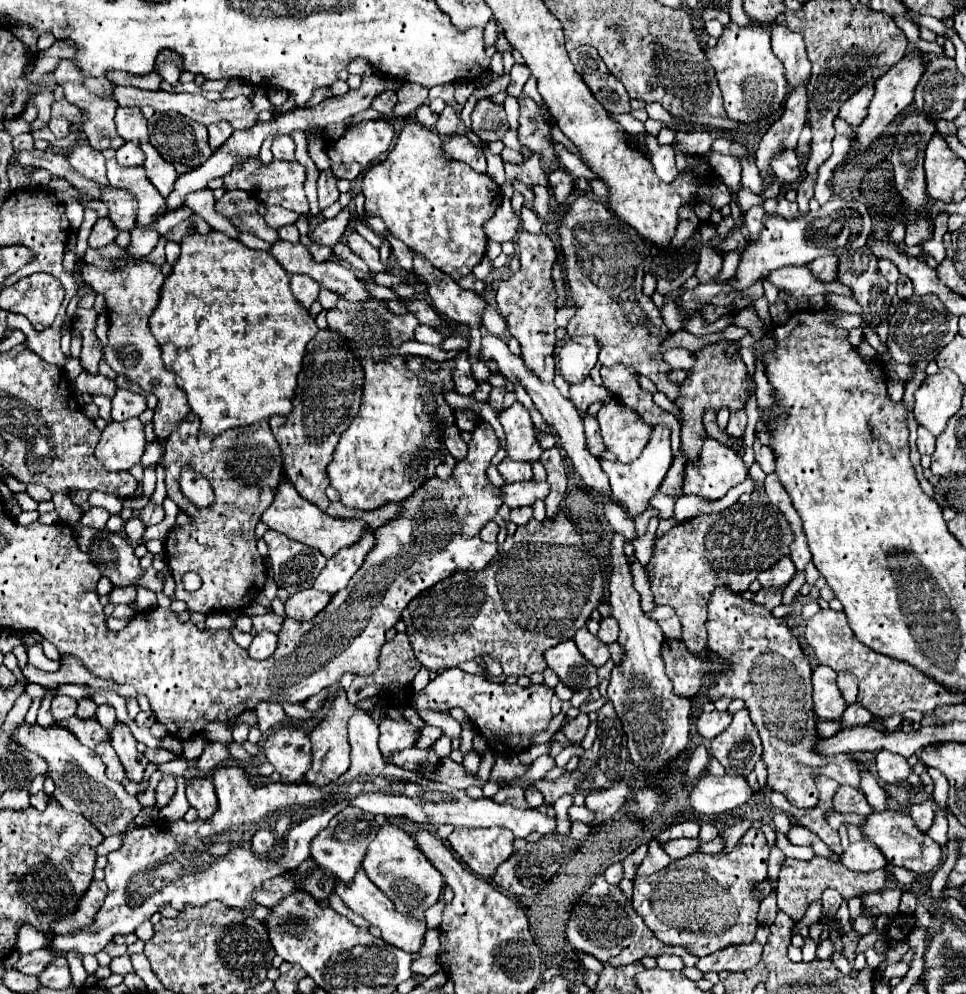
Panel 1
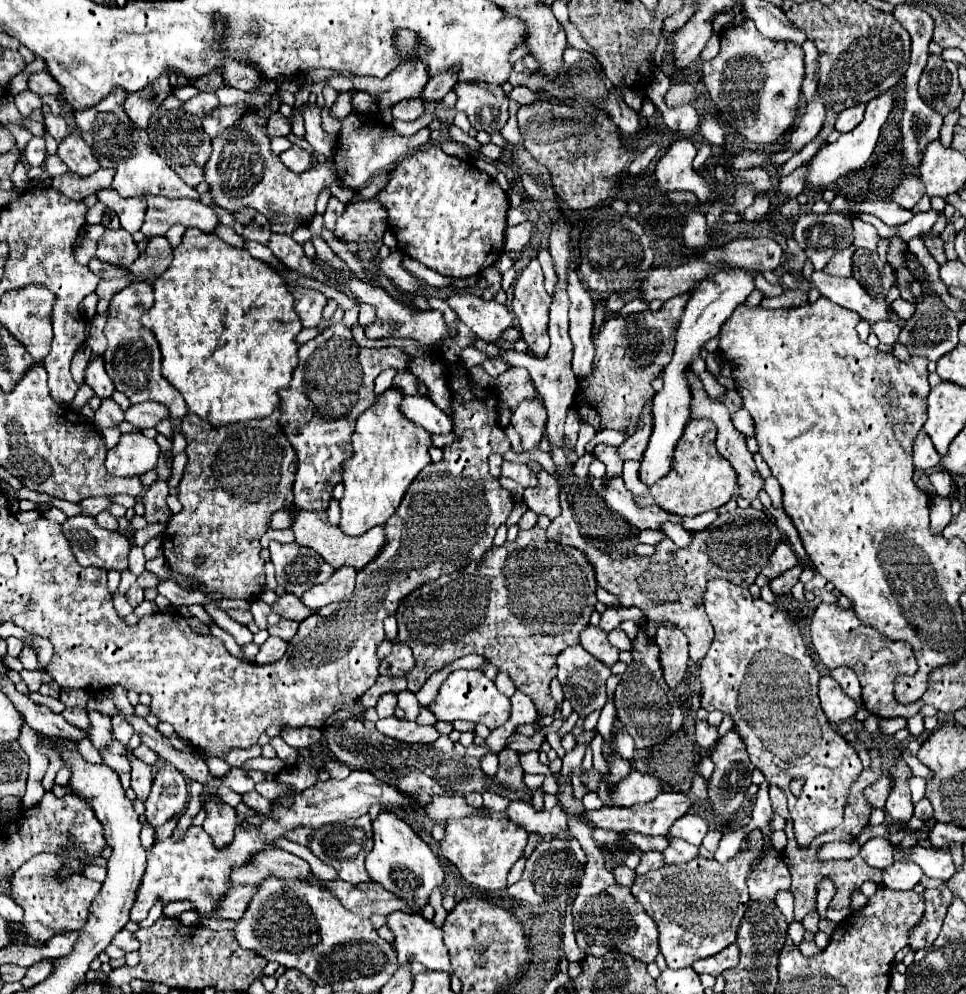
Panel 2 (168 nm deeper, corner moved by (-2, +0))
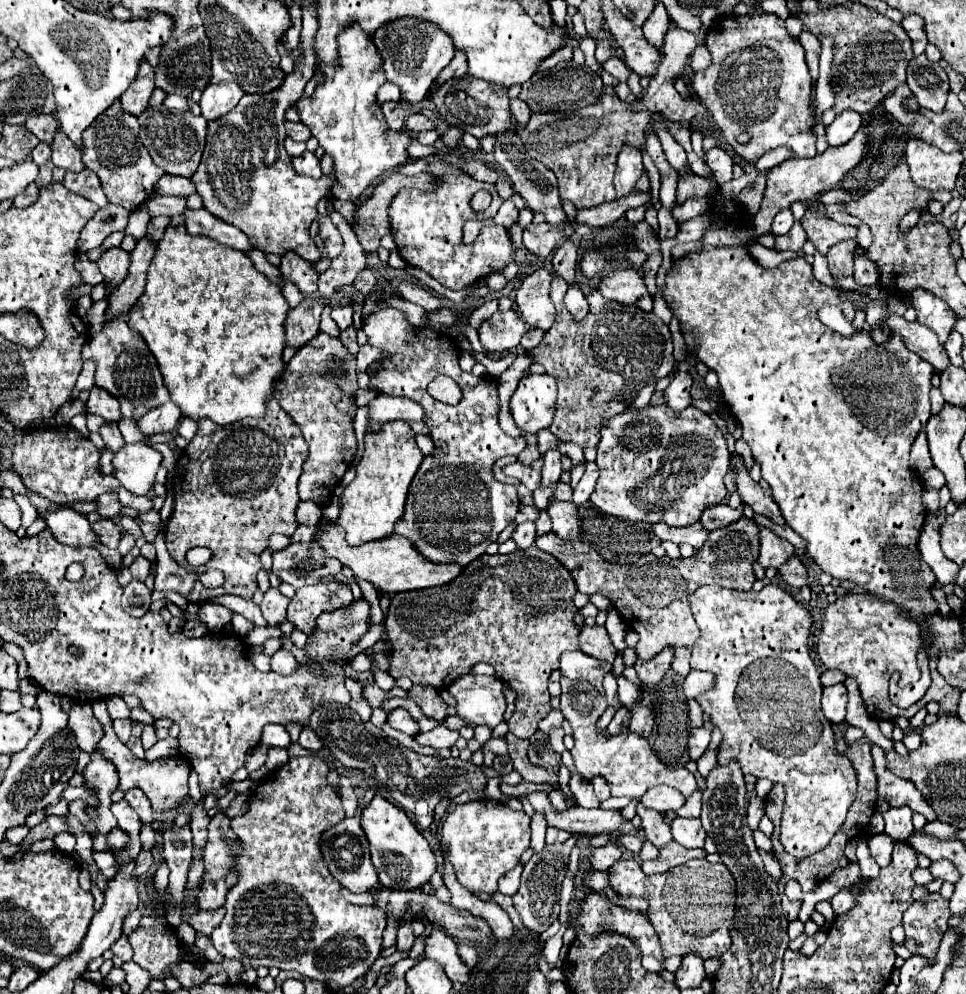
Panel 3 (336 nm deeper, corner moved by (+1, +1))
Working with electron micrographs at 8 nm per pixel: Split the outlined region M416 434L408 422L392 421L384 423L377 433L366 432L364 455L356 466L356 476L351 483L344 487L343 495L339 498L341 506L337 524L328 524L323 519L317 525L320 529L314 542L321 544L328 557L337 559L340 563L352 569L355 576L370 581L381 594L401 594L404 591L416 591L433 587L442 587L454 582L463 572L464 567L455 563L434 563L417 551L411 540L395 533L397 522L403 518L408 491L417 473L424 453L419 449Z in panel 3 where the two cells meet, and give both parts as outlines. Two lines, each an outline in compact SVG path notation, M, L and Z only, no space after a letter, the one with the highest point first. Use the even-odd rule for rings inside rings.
M401 420L384 423L381 431L366 432L364 435L365 453L359 461L359 465L356 466L357 475L347 487L344 487L343 495L339 498L341 510L338 525L343 527L346 532L346 541L350 545L358 546L367 542L384 540L395 533L396 524L404 515L409 487L424 458L424 453L419 449L415 436L416 434L414 430L411 430L408 422Z
M323 519L317 525L320 529L314 542L321 544L328 557L352 569L355 576L370 581L381 594L401 594L404 591L416 591L433 587L442 587L454 582L464 567L455 563L434 563L417 551L411 540L394 533L387 539L367 542L358 546L346 541L346 532L337 524L328 524Z

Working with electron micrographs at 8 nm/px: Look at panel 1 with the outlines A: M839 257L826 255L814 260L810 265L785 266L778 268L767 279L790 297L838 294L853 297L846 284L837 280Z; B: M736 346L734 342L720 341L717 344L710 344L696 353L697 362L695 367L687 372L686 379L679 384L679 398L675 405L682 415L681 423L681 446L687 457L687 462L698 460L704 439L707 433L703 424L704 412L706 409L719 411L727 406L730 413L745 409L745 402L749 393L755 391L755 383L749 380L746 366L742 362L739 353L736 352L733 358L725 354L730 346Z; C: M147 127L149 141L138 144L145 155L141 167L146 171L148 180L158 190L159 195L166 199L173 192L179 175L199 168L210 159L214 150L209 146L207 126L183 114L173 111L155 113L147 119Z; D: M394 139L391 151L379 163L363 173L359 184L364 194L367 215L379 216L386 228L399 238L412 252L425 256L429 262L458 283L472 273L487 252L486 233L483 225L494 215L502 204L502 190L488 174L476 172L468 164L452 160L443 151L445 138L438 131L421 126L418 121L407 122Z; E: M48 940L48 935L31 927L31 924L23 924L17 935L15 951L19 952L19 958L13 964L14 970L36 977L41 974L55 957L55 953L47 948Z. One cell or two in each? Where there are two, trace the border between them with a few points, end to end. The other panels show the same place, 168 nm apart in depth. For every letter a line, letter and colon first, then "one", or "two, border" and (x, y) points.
A: two, border (808, 265), (809, 270), (823, 281), (836, 279)
B: one
C: two, border (149, 140), (164, 158), (179, 174)
D: one
E: two, border (46, 947), (34, 949), (27, 953), (19, 953)

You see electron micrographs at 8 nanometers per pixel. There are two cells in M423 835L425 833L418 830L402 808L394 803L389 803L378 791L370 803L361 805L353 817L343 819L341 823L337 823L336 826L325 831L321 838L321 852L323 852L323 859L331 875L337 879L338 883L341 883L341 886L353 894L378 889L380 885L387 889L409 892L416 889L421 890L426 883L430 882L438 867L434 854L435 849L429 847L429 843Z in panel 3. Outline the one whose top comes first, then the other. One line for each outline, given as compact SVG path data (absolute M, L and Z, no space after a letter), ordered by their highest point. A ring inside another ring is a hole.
M381 795L373 797L370 803L361 805L361 829L369 841L369 851L375 870L377 870L380 885L393 890L413 891L421 890L430 882L437 866L434 847L429 847L425 833L418 830L410 817L399 806Z
M358 809L353 817L343 819L341 823L337 823L336 826L325 831L321 838L321 852L323 852L323 859L331 875L337 879L338 883L341 883L341 886L353 894L365 893L365 891L378 889L380 886L378 873L373 866L369 851L369 841L361 829L361 812L362 810Z

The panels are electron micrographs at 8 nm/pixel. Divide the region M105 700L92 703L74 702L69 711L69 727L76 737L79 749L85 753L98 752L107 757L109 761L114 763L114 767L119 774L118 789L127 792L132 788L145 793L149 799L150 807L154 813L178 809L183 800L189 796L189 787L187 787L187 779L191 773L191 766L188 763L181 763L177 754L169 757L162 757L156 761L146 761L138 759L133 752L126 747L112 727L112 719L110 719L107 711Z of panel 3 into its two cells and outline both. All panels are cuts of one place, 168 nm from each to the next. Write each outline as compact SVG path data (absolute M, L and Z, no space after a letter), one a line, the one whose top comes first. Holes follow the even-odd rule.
M102 700L91 703L93 714L104 727L104 734L100 743L98 743L96 752L101 753L114 763L117 774L119 774L118 789L127 792L127 790L132 790L132 788L138 788L138 790L143 791L146 798L149 799L150 807L152 807L154 813L178 809L183 804L183 800L189 796L187 779L189 779L189 773L191 773L192 769L190 764L181 763L177 754L171 757L162 757L156 761L146 761L135 757L133 752L126 747L126 743L117 738L115 731L113 731L112 719L110 719L107 713L105 702L105 700Z
M74 702L68 714L69 727L76 737L79 749L89 754L96 752L104 727L93 714L92 704Z

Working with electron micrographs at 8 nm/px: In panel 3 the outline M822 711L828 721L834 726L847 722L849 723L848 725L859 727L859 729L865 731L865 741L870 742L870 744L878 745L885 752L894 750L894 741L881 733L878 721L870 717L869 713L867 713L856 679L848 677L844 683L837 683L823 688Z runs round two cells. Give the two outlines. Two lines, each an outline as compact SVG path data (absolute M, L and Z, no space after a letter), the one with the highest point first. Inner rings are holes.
M848 677L844 684L848 692L845 722L865 731L865 741L870 744L878 745L885 752L894 750L894 741L881 733L878 721L867 713L856 679Z
M844 683L823 688L822 711L834 726L845 722L848 692Z

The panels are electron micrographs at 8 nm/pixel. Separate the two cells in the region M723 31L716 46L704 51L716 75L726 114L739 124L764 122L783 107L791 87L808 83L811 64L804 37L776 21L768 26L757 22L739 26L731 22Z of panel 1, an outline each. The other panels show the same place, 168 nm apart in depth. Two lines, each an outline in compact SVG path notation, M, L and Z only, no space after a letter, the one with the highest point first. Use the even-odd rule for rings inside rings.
M772 22L768 25L771 34L771 48L774 55L783 62L789 87L807 84L811 74L811 64L807 56L804 37L786 26Z
M731 22L723 31L716 46L704 51L716 75L726 114L739 124L764 122L783 107L790 91L783 62L772 52L770 29L757 22L749 26Z

